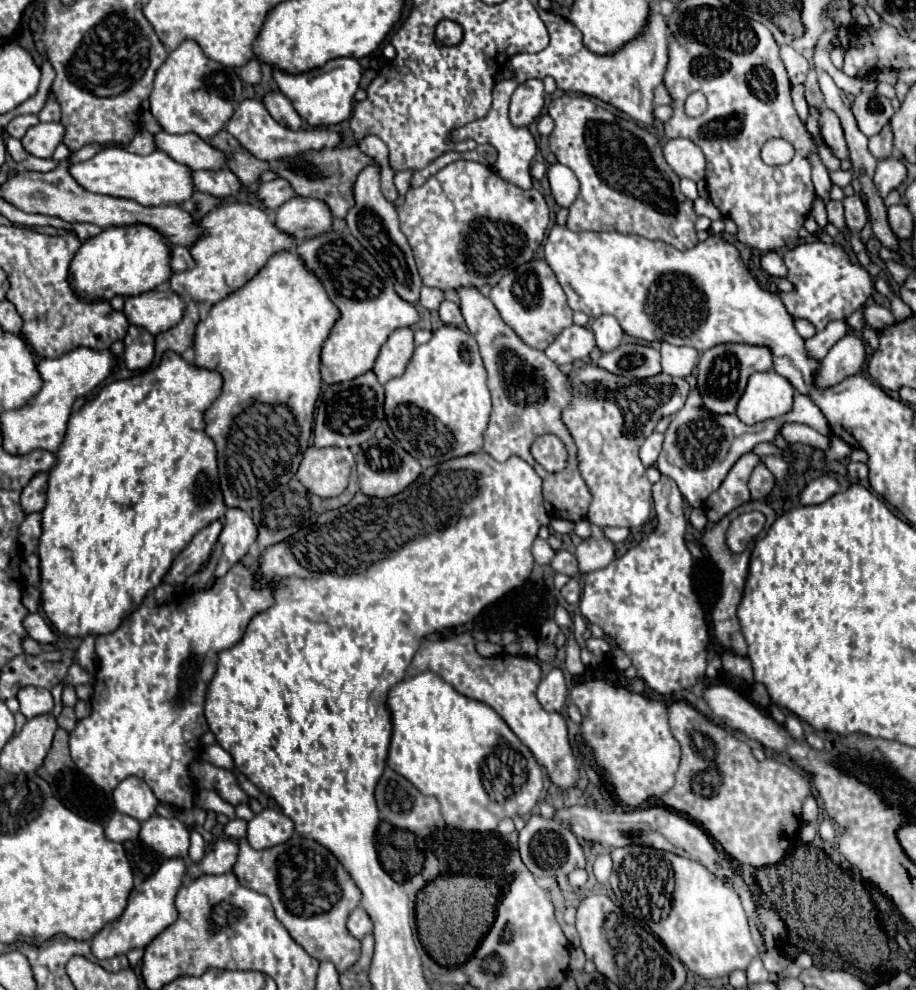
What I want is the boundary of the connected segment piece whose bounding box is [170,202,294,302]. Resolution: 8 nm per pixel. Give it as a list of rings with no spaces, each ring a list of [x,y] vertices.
[[[224,202],[208,212],[208,216],[200,220],[200,226],[204,228],[204,236],[192,246],[192,256],[198,262],[196,268],[170,278],[174,292],[192,296],[198,302],[218,302],[226,298],[254,278],[274,254],[294,248],[292,236],[284,236],[262,208],[248,202]]]

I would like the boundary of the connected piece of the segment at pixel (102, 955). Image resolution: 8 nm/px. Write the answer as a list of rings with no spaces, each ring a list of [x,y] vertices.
[[[182,858],[166,860],[156,874],[146,878],[138,888],[132,890],[122,918],[104,926],[90,940],[92,954],[98,960],[108,960],[108,958],[114,958],[114,956],[120,956],[120,954],[128,954],[134,948],[146,948],[146,944],[156,934],[160,934],[166,926],[170,926],[176,920],[178,912],[176,912],[176,906],[174,906],[174,896],[176,896],[180,884],[182,884],[184,874],[186,874],[186,862]]]

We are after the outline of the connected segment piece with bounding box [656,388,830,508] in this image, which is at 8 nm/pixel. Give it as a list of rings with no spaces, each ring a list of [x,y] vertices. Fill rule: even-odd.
[[[692,388],[686,404],[672,416],[670,426],[664,432],[664,448],[656,466],[660,474],[672,478],[678,484],[680,492],[684,494],[684,498],[690,502],[692,508],[700,508],[704,506],[704,500],[722,484],[724,476],[742,454],[750,452],[760,442],[772,442],[780,434],[780,428],[786,424],[806,424],[824,436],[830,434],[830,426],[824,412],[820,412],[820,408],[812,402],[810,396],[796,392],[794,406],[790,412],[786,412],[784,416],[748,426],[740,422],[736,414],[720,416],[714,412],[708,412],[700,400],[698,388]]]

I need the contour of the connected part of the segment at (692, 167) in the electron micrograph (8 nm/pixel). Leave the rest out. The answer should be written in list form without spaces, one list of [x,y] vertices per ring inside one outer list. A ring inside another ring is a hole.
[[[672,138],[664,144],[664,158],[670,164],[670,168],[680,178],[690,178],[694,182],[704,178],[704,154],[702,150],[686,138]]]

